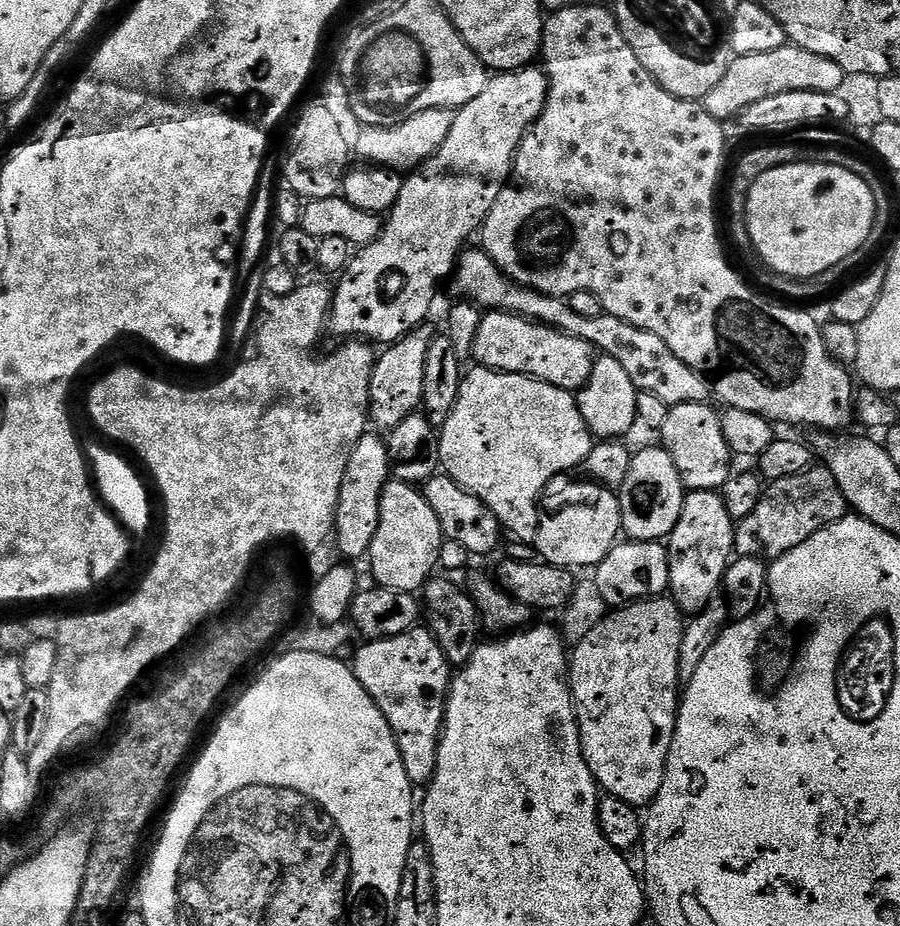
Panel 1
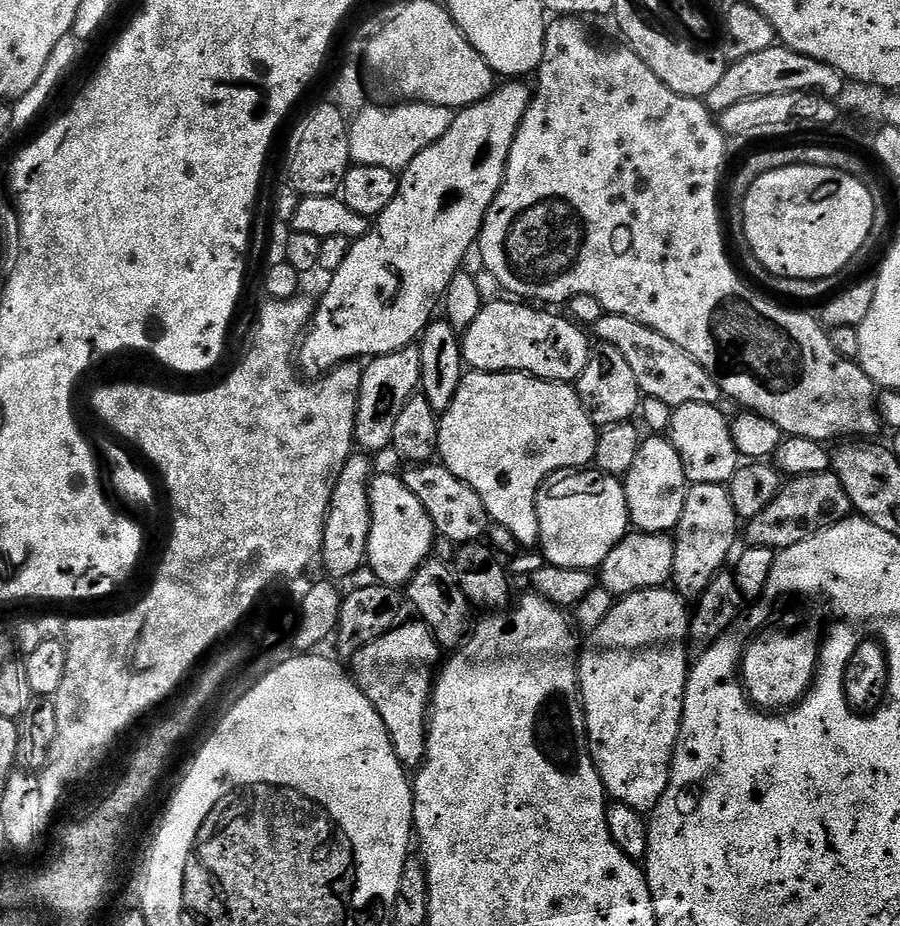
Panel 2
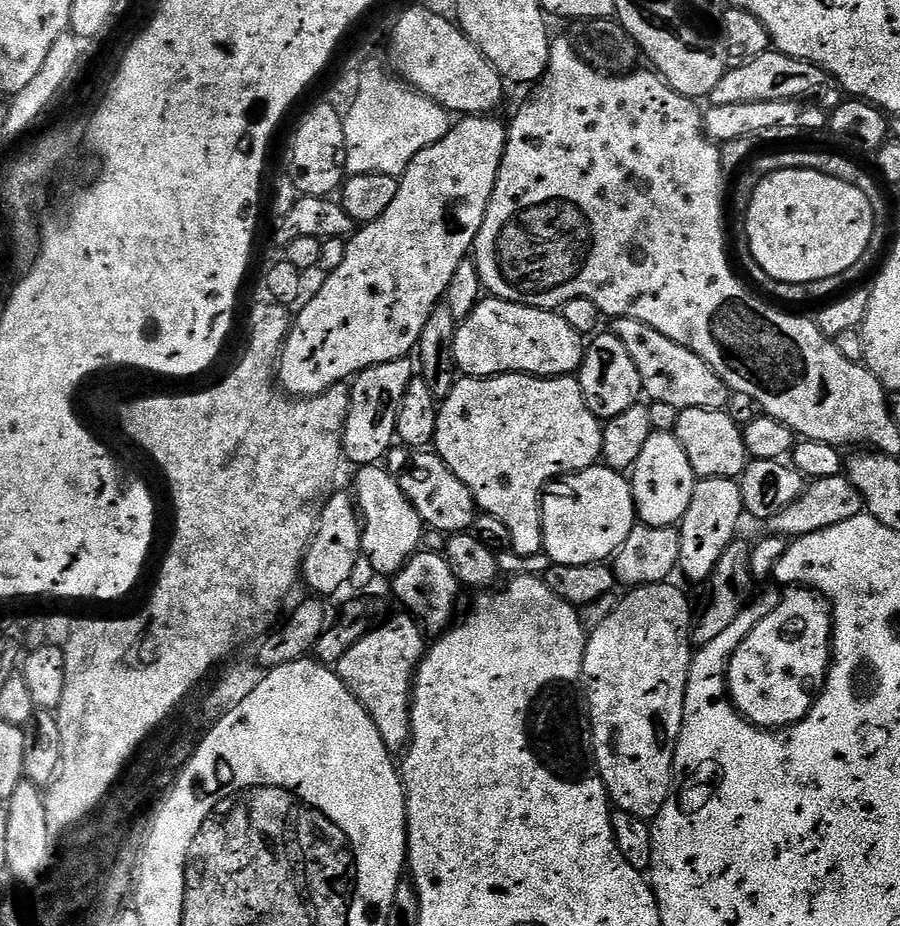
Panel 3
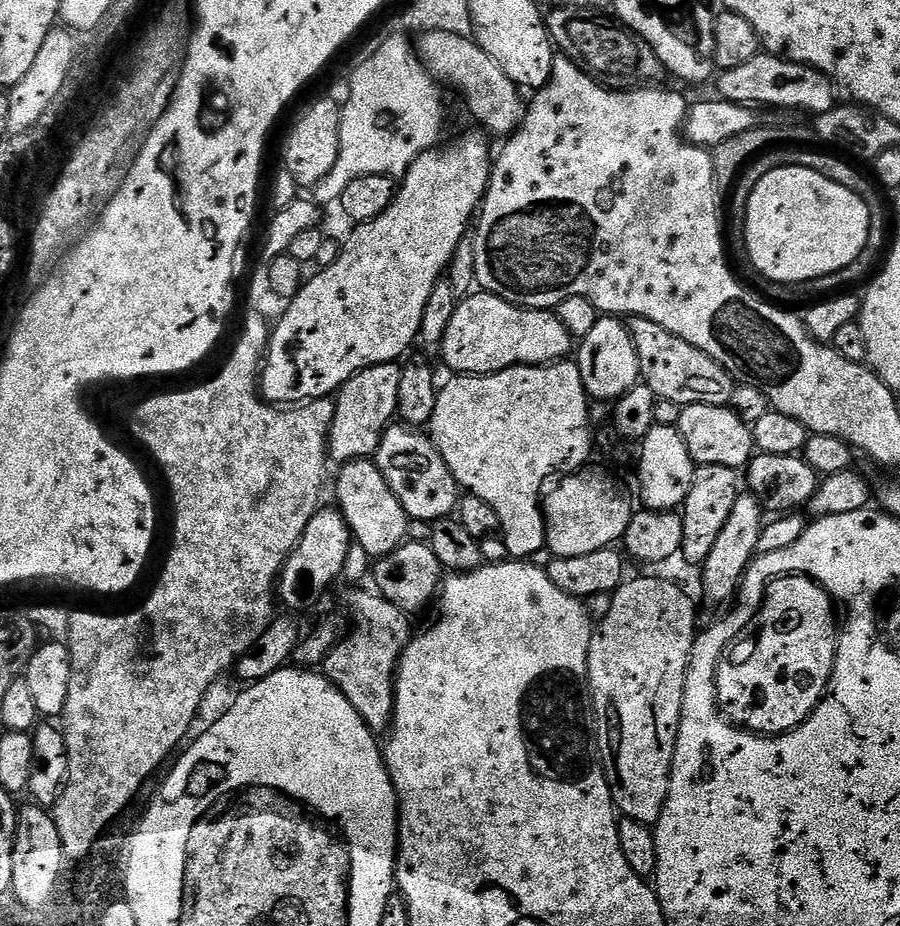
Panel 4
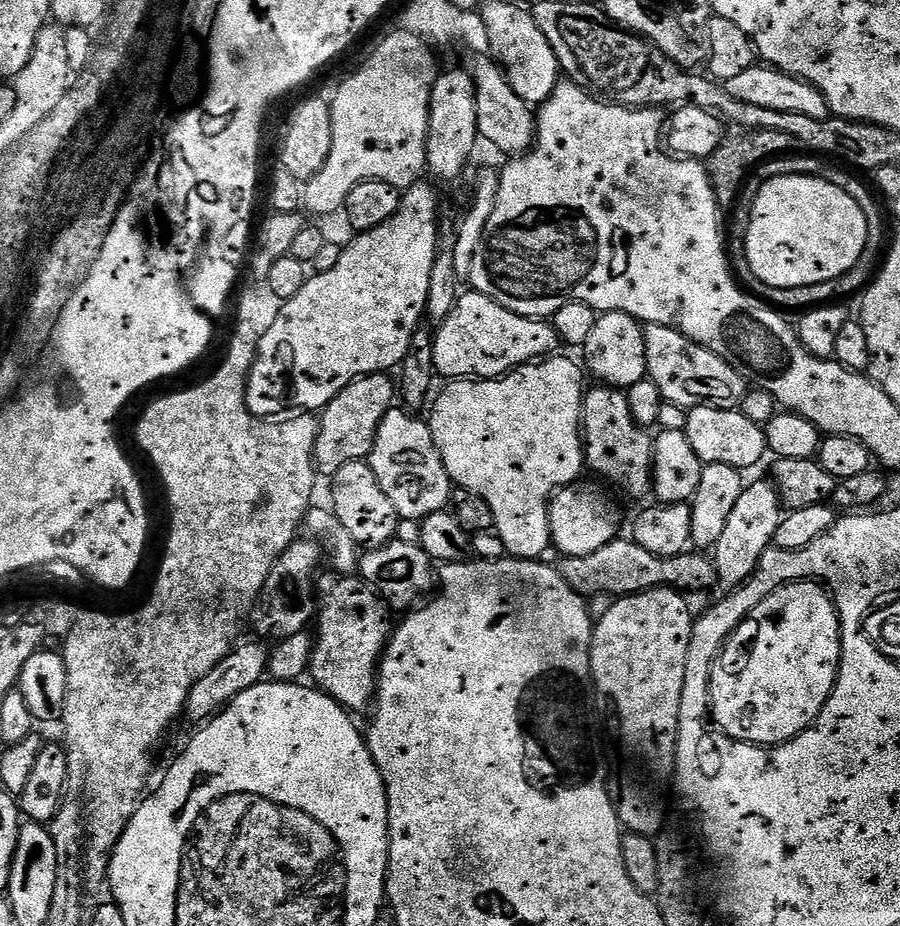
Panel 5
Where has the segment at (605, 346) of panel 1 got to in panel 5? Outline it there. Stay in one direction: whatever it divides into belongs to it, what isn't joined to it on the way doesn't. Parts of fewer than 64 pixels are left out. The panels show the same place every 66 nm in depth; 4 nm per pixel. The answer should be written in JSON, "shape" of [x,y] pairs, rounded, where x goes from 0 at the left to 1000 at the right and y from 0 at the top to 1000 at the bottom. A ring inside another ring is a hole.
{"shape":[[[730,350],[716,351],[716,368],[718,369],[719,409],[731,417],[739,436],[748,436],[761,443],[774,441],[783,436],[794,441],[821,442],[827,432],[829,411],[811,391],[798,387],[793,378],[784,378],[784,374],[776,374],[767,365],[762,365],[753,356],[744,352]]]}

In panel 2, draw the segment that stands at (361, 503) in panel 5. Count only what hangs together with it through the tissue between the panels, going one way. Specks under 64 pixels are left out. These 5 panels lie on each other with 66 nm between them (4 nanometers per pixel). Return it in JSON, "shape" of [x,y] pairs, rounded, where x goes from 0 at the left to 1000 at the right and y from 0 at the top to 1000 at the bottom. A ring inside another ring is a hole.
{"shape":[[[431,510],[424,511],[423,514],[422,511],[414,513],[409,532],[413,567],[408,612],[413,614],[421,630],[432,631],[434,635],[452,633],[463,616],[481,599],[480,591],[483,590],[484,583],[487,584],[482,564],[478,564],[473,546],[464,542],[464,538],[456,530],[456,525],[451,525],[451,521],[443,513],[434,514]]]}

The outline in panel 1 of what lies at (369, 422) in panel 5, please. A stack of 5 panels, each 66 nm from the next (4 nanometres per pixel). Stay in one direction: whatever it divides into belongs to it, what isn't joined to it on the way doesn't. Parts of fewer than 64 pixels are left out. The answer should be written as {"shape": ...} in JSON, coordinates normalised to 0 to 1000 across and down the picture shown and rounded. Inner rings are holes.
{"shape":[[[468,352],[461,354],[456,361],[451,361],[447,366],[430,373],[419,383],[416,404],[411,408],[409,447],[414,459],[419,458],[420,461],[427,462],[422,464],[434,464],[438,460],[442,460],[442,456],[447,456],[447,451],[459,448],[470,437],[469,408],[473,404],[473,378],[480,366],[482,366],[482,359],[479,359],[476,352]]]}

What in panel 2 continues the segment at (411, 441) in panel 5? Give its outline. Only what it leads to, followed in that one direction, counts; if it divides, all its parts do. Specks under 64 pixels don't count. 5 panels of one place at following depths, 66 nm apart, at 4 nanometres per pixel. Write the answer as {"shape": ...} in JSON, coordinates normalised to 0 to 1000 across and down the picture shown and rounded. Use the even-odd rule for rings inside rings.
{"shape":[[[489,499],[453,503],[448,508],[450,510],[447,510],[447,516],[451,525],[456,525],[456,530],[464,538],[464,542],[473,546],[473,555],[478,555],[478,564],[482,564],[486,576],[492,582],[494,579],[502,590],[527,587],[539,582],[538,573],[544,570],[542,552],[540,546],[536,546],[536,538],[531,538],[531,533],[527,533],[527,529],[522,529],[518,521],[500,512],[500,508]]]}

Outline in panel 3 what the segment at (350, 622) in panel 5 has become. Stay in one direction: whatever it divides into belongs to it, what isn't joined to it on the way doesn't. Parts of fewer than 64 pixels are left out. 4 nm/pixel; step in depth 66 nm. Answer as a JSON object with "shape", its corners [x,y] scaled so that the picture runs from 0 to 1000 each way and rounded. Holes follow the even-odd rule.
{"shape":[[[436,665],[428,674],[419,673],[401,691],[393,693],[371,718],[371,725],[411,771],[416,784],[420,784],[420,793],[424,793],[424,801],[437,814],[448,813],[458,797],[458,737],[473,703],[470,686],[462,666]]]}

